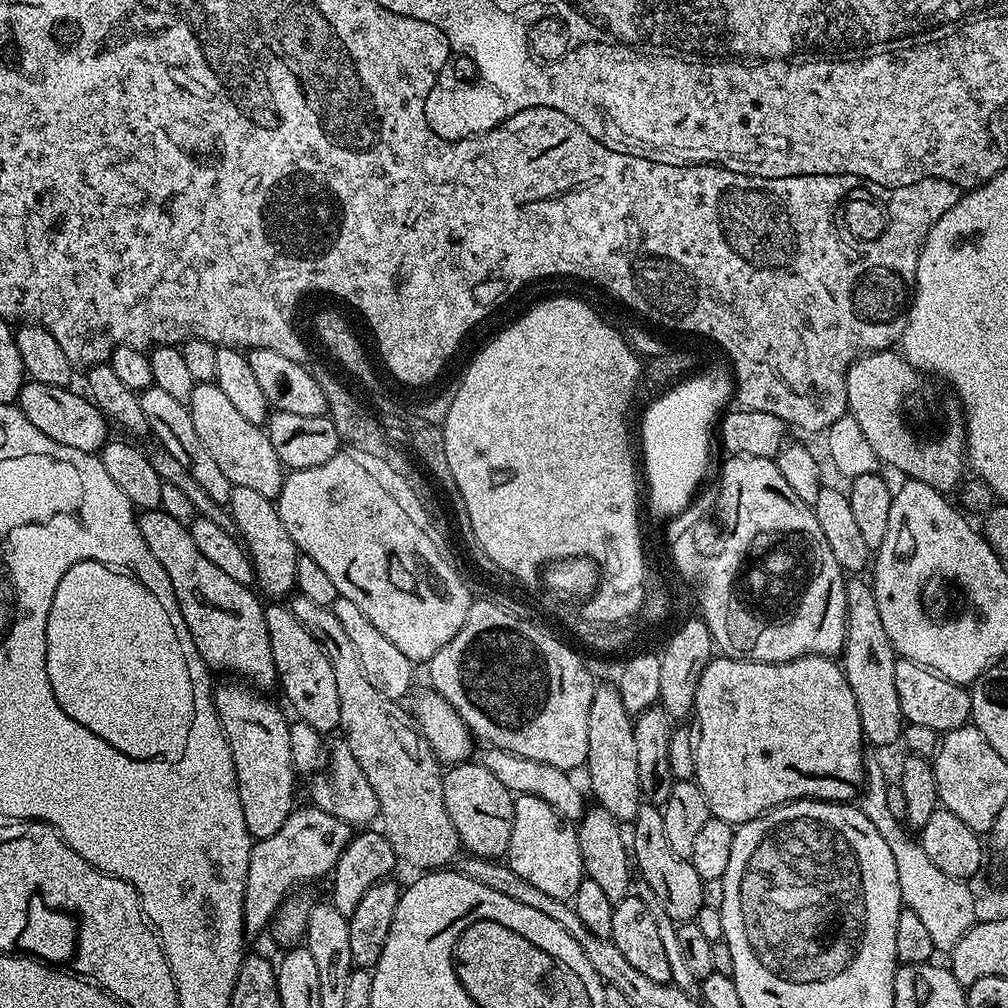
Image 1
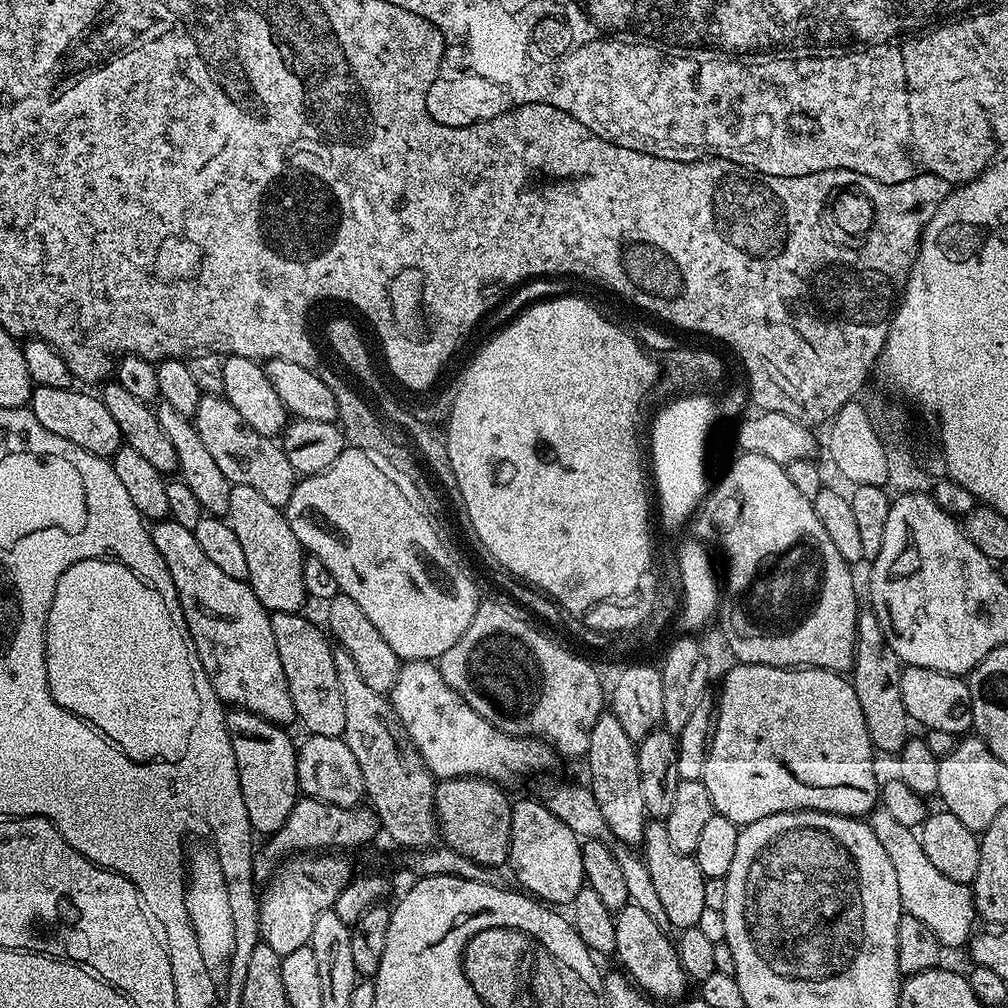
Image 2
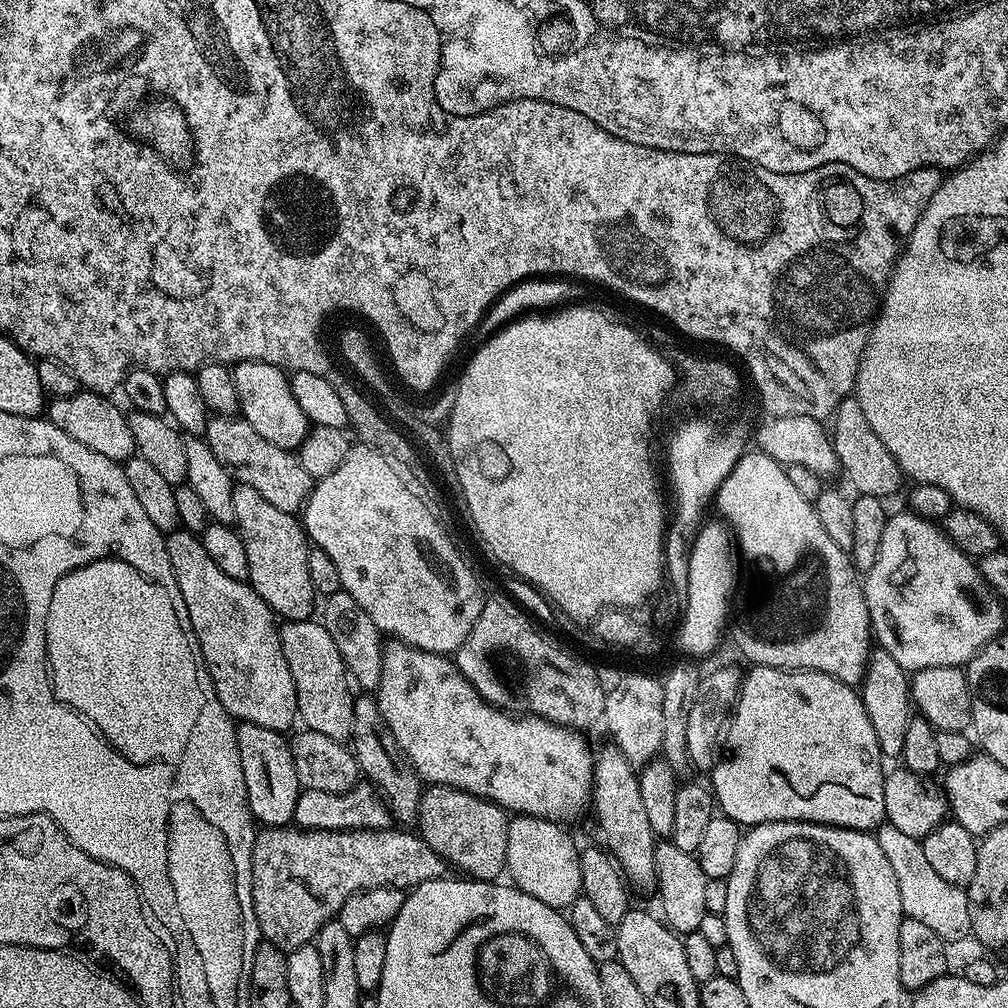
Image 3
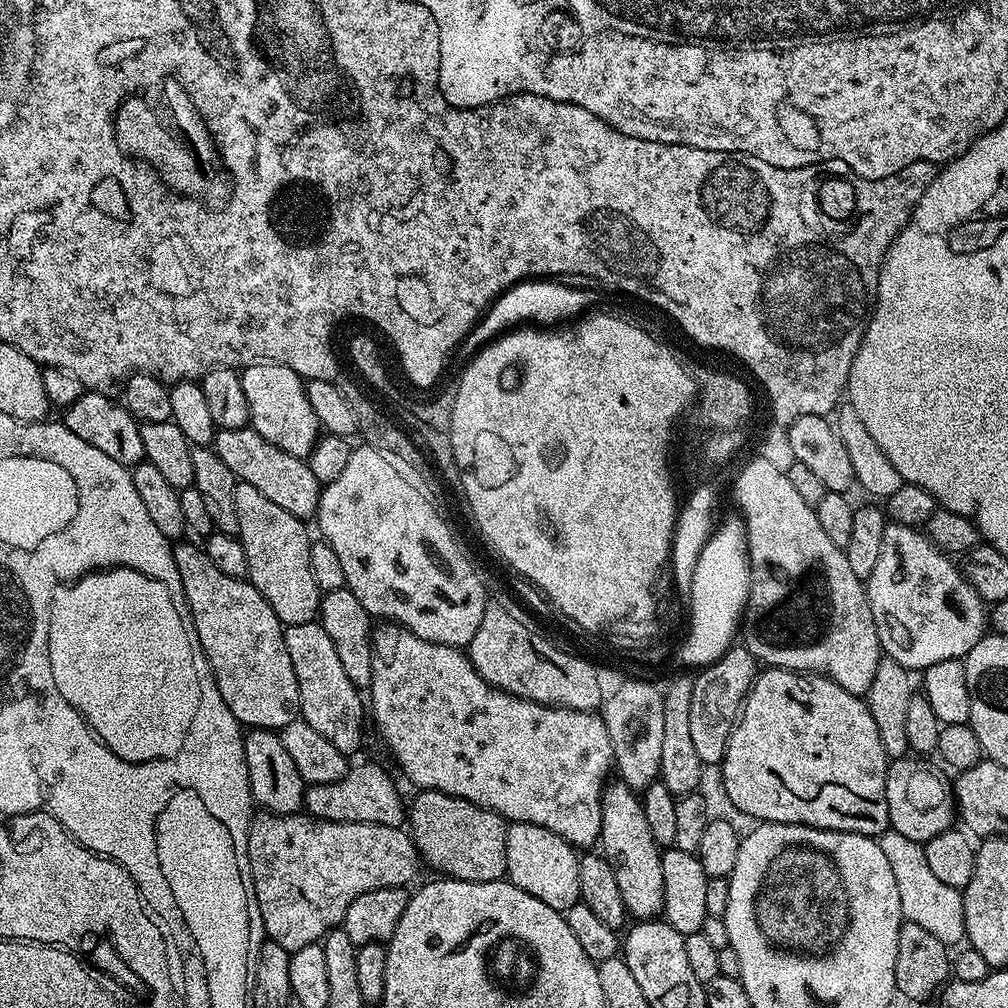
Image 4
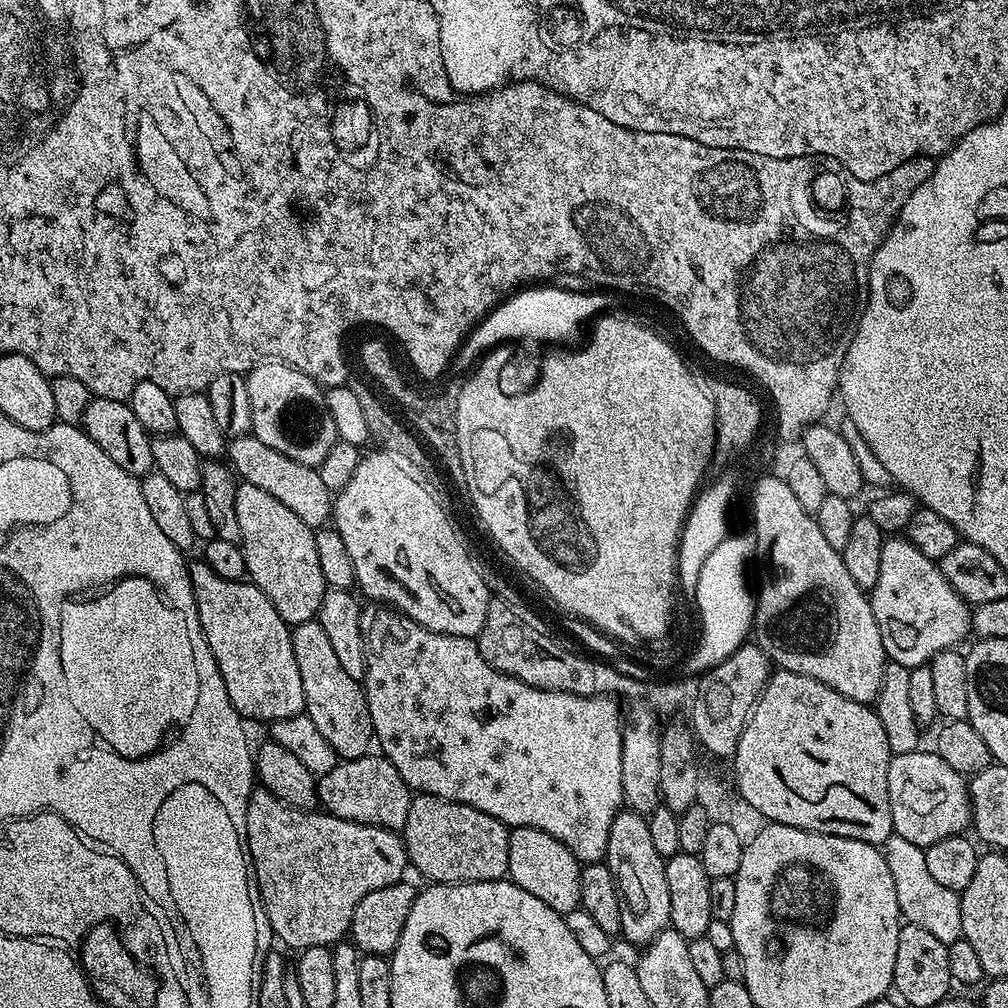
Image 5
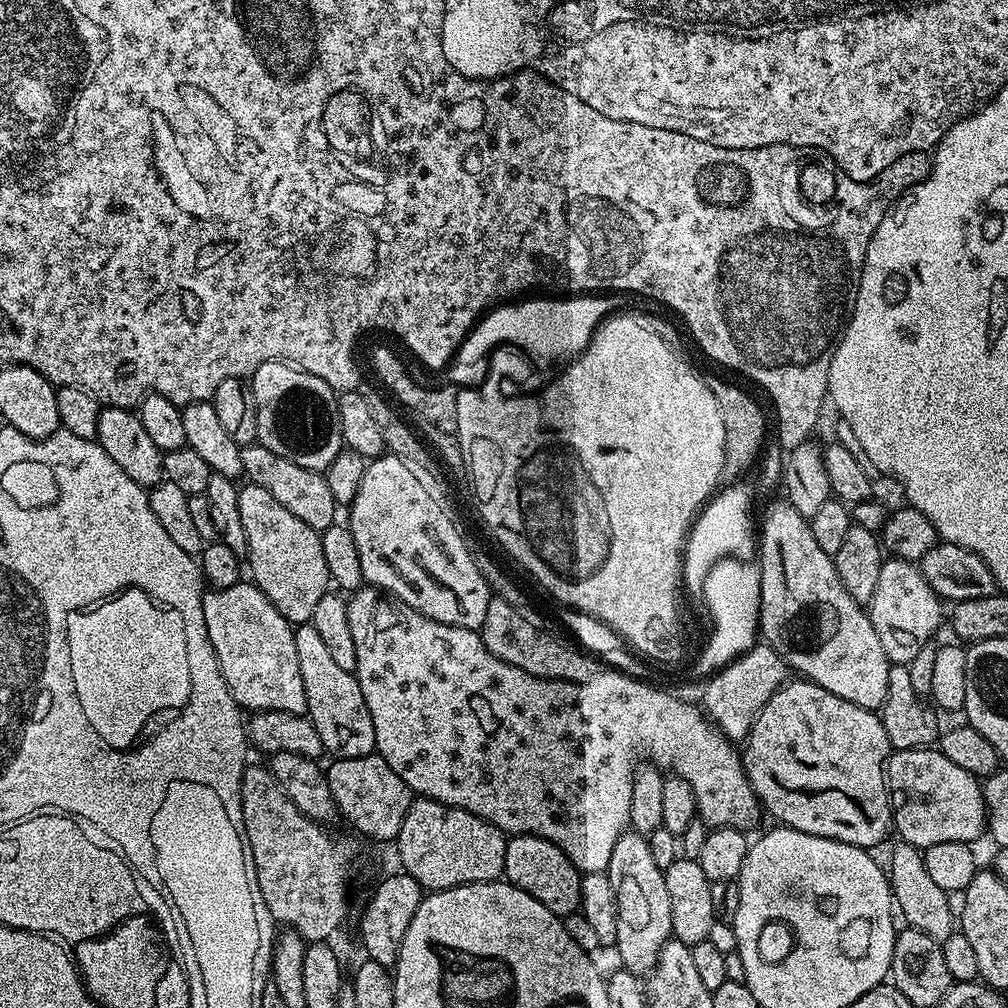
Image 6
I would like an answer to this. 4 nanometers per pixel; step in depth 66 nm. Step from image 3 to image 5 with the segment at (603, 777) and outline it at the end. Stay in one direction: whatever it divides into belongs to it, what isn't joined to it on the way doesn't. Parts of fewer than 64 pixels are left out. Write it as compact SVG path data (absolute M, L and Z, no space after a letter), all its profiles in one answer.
M621 810L610 826L608 849L604 855L610 874L614 874L620 895L622 926L620 932L632 944L649 944L670 924L670 890L666 886L665 857L654 850L647 819L636 812Z

